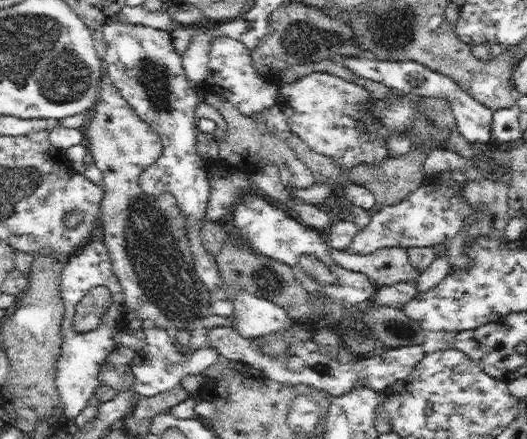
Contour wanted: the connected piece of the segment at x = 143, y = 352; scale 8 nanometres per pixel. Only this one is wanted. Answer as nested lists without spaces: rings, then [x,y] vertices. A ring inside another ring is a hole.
[[[144,327],[146,334],[145,345],[136,351],[135,358],[129,362],[134,374],[134,388],[137,395],[153,396],[172,389],[181,383],[186,376],[186,366],[183,364],[182,354],[175,349],[175,335],[159,327]]]

